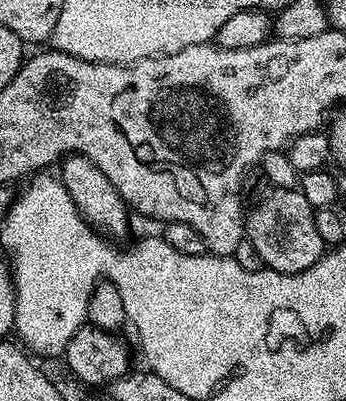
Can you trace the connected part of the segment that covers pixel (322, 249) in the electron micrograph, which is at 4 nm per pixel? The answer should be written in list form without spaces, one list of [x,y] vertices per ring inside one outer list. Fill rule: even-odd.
[[[274,188],[267,191],[253,207],[244,216],[245,239],[255,246],[265,267],[274,272],[296,274],[311,268],[327,251],[328,245],[316,231],[316,209],[298,188]]]

